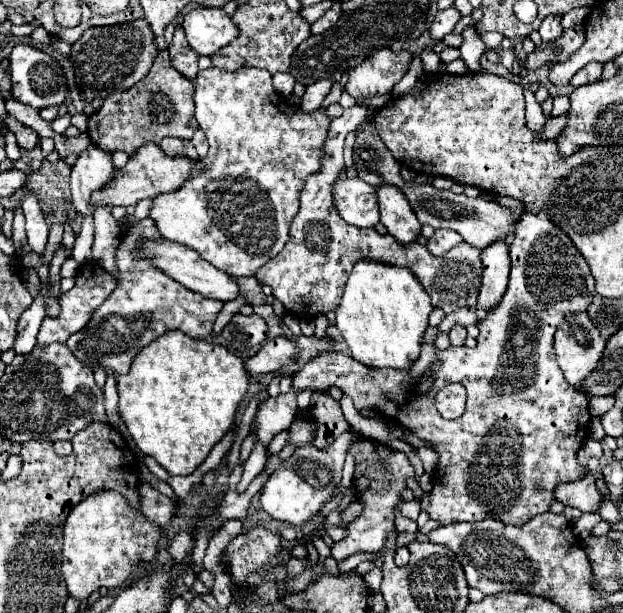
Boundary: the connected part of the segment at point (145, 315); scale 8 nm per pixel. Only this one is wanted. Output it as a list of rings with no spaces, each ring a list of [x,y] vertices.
[[[150,218],[142,220],[140,224],[136,224],[130,232],[124,234],[122,238],[122,244],[118,248],[118,254],[116,254],[116,262],[118,262],[118,270],[120,270],[120,280],[118,280],[118,286],[116,290],[104,300],[104,304],[94,312],[92,320],[88,322],[88,326],[76,334],[72,334],[66,342],[66,346],[74,352],[74,356],[78,360],[82,360],[84,364],[88,366],[104,366],[104,368],[110,368],[116,376],[120,374],[126,374],[132,366],[132,360],[134,356],[146,346],[150,344],[152,340],[156,340],[158,336],[166,334],[168,330],[180,330],[184,334],[188,334],[190,338],[208,338],[212,334],[212,324],[216,322],[220,310],[222,310],[222,302],[218,300],[212,300],[212,298],[206,298],[198,292],[192,292],[188,288],[184,288],[182,284],[178,284],[176,280],[172,280],[170,276],[166,276],[164,272],[160,270],[154,270],[152,264],[148,264],[146,260],[134,260],[132,258],[132,252],[138,250],[138,240],[142,238],[160,238],[154,222]]]

